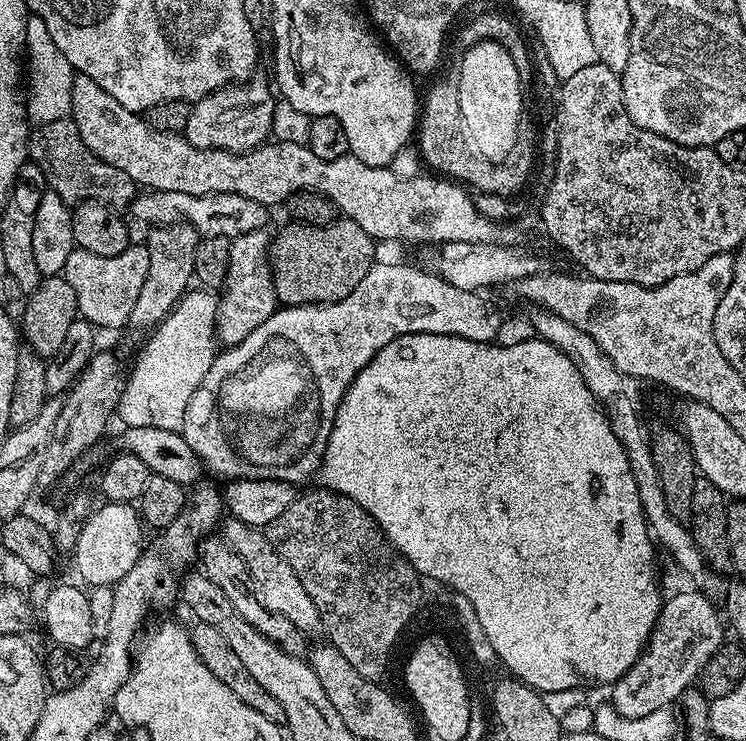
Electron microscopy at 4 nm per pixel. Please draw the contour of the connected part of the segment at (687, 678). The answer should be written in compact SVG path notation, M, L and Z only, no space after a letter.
M695 590L676 592L663 601L660 617L644 651L611 685L610 703L618 714L626 718L642 718L643 715L662 711L675 705L687 688L697 683L700 672L710 658L725 643L726 624L716 613L717 605Z

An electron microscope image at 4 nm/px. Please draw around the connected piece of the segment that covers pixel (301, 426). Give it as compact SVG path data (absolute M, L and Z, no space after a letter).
M377 262L372 265L370 274L366 274L366 278L362 278L362 282L358 282L358 286L354 286L354 290L350 290L350 294L346 294L346 298L333 304L297 304L281 307L273 316L266 318L266 322L262 322L262 326L258 326L258 330L254 330L254 334L250 334L250 338L242 338L242 342L225 347L212 361L210 370L206 370L206 378L202 378L198 390L194 390L194 398L190 398L190 402L186 406L182 434L186 438L190 450L194 450L201 465L207 471L209 468L216 476L224 476L225 481L280 480L284 484L293 486L304 484L311 476L313 479L320 471L320 464L324 461L324 451L330 438L330 430L334 426L336 411L346 390L351 386L353 378L375 358L378 350L382 350L382 346L386 346L396 336L405 336L406 334L450 334L458 338L470 338L470 342L482 342L483 344L491 344L495 341L502 312L499 312L490 301L483 300L480 296L483 295L479 291L458 290L458 286L450 286L440 276L434 276L420 266L415 268L412 264Z

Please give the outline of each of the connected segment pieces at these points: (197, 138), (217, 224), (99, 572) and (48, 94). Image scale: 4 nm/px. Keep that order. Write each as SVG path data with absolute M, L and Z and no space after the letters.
M260 74L227 88L203 96L192 104L190 122L186 122L182 133L196 148L213 148L223 152L252 152L269 139L277 97L274 88Z
M144 190L137 195L130 205L131 219L147 226L167 226L177 223L178 217L196 229L201 237L241 236L258 230L269 222L269 209L263 204L254 202L254 198L242 198L242 194L214 194L213 196L191 196L177 192L153 192Z
M101 503L101 508L91 513L80 527L78 542L74 549L76 572L85 580L85 585L97 588L107 584L115 585L138 562L144 545L142 517L133 505Z
M29 15L26 22L24 56L26 57L24 109L28 115L29 125L39 126L46 122L69 119L72 115L70 90L73 86L74 69L70 66L70 62L66 62L66 54L62 54L62 50L58 50L54 38L50 38L50 30L46 30L46 22L42 22L42 18L34 15Z

